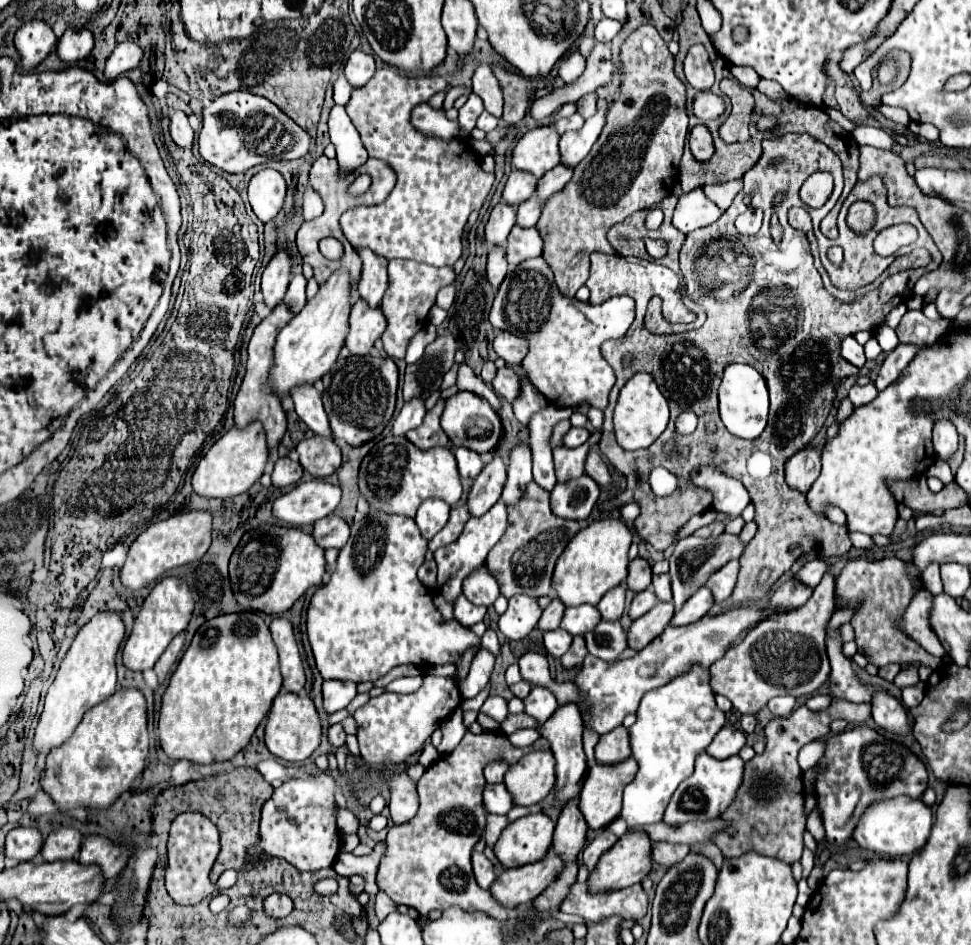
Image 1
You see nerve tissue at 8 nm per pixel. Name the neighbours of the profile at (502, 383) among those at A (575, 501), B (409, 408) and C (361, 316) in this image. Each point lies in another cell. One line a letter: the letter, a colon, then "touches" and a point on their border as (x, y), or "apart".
A: apart
B: apart
C: apart

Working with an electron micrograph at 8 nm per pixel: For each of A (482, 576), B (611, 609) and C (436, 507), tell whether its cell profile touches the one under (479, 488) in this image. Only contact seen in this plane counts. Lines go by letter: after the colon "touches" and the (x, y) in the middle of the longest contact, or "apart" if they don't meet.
A: apart
B: apart
C: apart

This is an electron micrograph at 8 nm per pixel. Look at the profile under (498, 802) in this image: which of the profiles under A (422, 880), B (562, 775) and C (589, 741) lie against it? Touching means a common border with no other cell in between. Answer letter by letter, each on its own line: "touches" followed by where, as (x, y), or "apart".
A: touches (482, 799)
B: apart
C: apart

